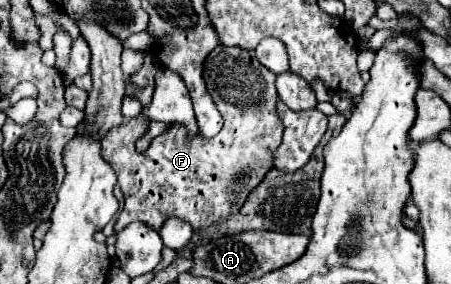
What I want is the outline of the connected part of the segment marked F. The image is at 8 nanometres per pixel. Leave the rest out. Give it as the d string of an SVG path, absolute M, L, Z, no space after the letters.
M218 45L204 61L204 81L208 85L208 93L212 95L224 119L222 131L214 135L212 139L206 139L202 135L190 137L184 125L172 123L162 135L152 139L150 147L144 153L138 153L136 139L140 139L149 127L147 123L149 121L144 116L126 121L120 129L112 129L102 139L102 157L114 169L118 177L118 185L124 193L124 209L115 223L115 233L120 232L134 221L141 221L159 231L164 221L170 217L178 217L190 223L194 231L208 229L212 223L220 223L236 215L240 207L244 205L244 201L248 199L250 191L256 189L264 181L266 173L274 169L274 153L282 141L282 123L276 113L278 93L274 85L274 73L268 71L256 59L252 49Z

